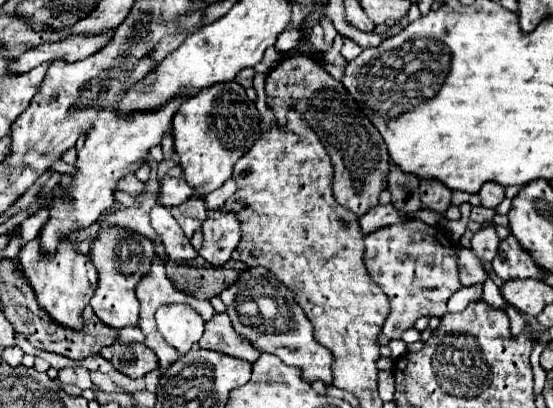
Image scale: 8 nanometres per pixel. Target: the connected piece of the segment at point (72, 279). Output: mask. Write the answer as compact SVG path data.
M33 238L31 242L27 242L21 252L19 252L19 262L21 268L29 280L29 284L35 290L37 302L39 306L61 326L67 328L83 328L83 308L89 304L95 286L97 286L97 270L91 264L91 258L81 254L75 244L69 238L63 238L59 242L57 252L45 254L39 248L39 238Z

